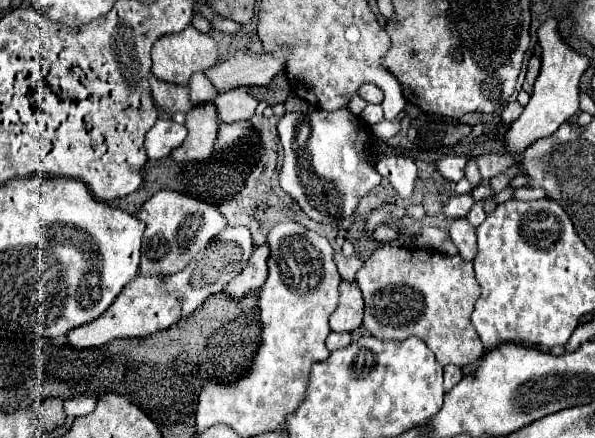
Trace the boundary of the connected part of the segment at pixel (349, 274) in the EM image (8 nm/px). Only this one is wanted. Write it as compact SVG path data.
M337 252L335 254L335 264L337 264L337 268L339 268L339 274L341 274L341 278L345 280L345 282L349 282L349 284L353 284L355 282L355 274L359 272L359 268L363 266L363 260L357 256L357 254L353 254L353 256L343 256L341 252Z

